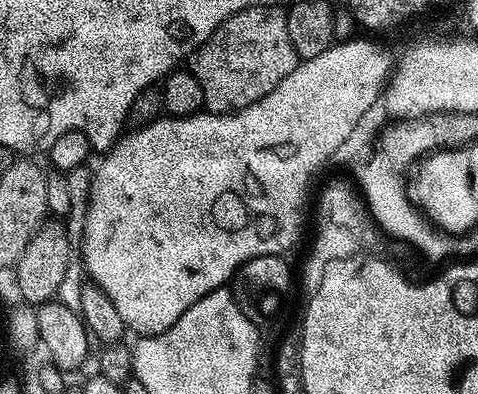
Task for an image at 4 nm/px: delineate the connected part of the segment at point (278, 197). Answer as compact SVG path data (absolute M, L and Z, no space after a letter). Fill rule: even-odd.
M358 40L331 44L328 51L320 51L320 55L307 61L299 60L288 79L280 79L278 86L268 91L264 99L256 99L256 103L238 110L237 113L199 111L190 117L163 115L142 129L131 128L101 158L102 166L90 185L90 206L86 209L86 226L82 229L82 261L90 272L89 280L99 285L104 295L108 295L112 303L116 303L116 311L120 311L120 319L124 319L131 334L151 337L168 331L168 327L172 327L172 323L176 323L176 319L180 319L180 315L184 315L184 311L188 311L192 303L223 288L244 262L264 255L285 254L285 249L290 249L297 243L298 236L302 233L302 216L306 213L306 196L310 193L310 184L313 183L318 168L333 158L341 144L351 140L350 132L357 127L358 120L373 105L375 108L379 104L380 94L392 72L392 57L390 61L389 55L376 42Z

